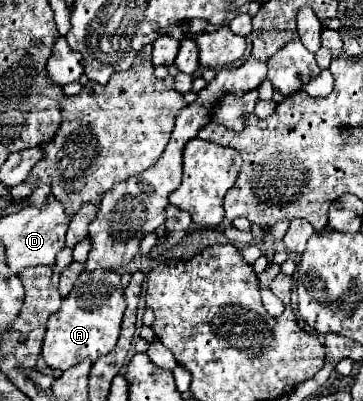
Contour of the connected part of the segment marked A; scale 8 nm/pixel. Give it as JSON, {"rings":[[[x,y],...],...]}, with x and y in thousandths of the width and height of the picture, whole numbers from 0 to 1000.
{"rings":[[[267,668],[256,678],[223,678],[190,738],[174,743],[168,768],[129,798],[129,828],[113,868],[113,888],[129,913],[179,928],[229,898],[262,903],[300,883],[322,858],[344,763],[328,673],[306,678]]]}

